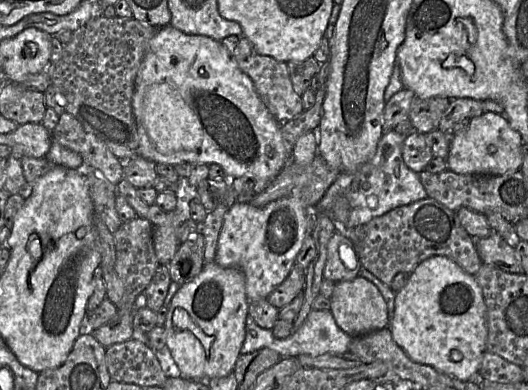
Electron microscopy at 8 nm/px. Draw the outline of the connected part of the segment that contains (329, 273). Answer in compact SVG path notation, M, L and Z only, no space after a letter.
M335 233L327 245L327 260L323 272L324 280L331 280L339 283L347 280L353 280L360 276L361 263L358 254L353 246L357 262L360 267L349 268L340 257L340 247L343 244L352 244L351 240L340 233Z

